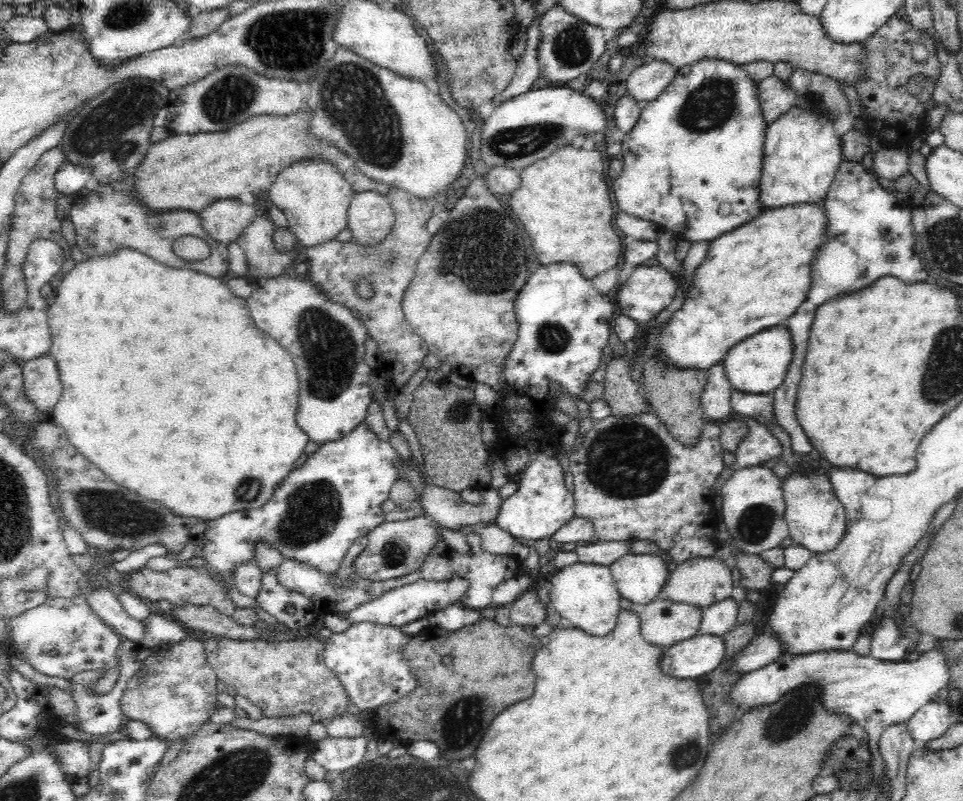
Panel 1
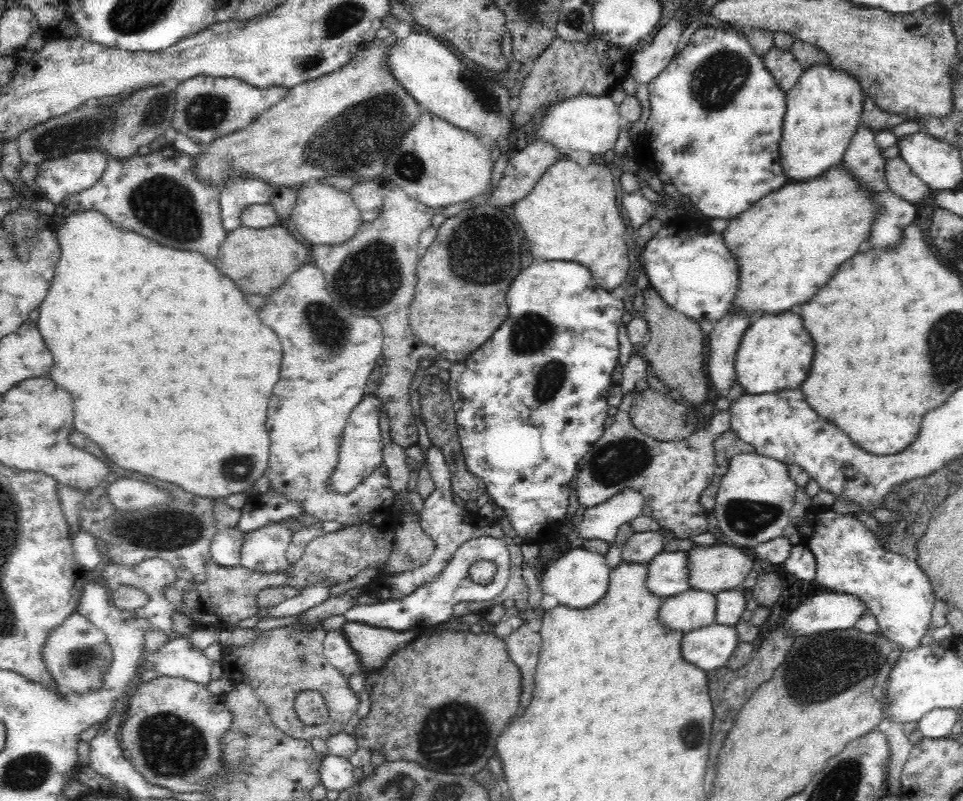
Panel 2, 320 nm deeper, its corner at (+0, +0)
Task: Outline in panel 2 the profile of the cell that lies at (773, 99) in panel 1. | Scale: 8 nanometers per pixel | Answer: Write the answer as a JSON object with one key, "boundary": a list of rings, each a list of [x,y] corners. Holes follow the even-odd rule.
{"boundary":[[[773,44],[762,57],[768,72],[774,77],[782,92],[786,93],[794,88],[804,70],[790,51],[780,50]]]}

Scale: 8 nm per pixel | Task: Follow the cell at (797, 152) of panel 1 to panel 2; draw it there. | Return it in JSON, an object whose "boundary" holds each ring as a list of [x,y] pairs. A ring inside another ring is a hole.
{"boundary":[[[822,63],[803,71],[794,88],[785,95],[787,109],[779,144],[783,171],[792,182],[816,179],[835,164],[842,163],[846,147],[861,122],[866,96],[849,72]]]}

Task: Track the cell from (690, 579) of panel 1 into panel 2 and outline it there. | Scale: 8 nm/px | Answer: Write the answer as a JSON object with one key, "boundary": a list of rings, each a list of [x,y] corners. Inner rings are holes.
{"boundary":[[[732,544],[710,545],[687,553],[688,583],[692,589],[716,594],[741,586],[753,571],[754,559],[749,552]]]}

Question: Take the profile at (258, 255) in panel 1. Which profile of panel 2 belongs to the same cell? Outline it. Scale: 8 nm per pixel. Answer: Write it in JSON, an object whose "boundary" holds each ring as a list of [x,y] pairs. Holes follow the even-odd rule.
{"boundary":[[[242,225],[226,236],[212,262],[218,271],[228,276],[242,292],[267,297],[276,289],[282,288],[287,277],[306,264],[306,256],[308,250],[295,240],[284,226],[255,230]]]}

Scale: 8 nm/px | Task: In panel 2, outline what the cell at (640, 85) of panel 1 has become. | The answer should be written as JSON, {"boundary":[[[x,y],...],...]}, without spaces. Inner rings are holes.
{"boundary":[[[678,20],[666,23],[655,35],[648,48],[633,52],[629,64],[629,75],[638,84],[649,84],[668,66],[687,23],[684,24]]]}

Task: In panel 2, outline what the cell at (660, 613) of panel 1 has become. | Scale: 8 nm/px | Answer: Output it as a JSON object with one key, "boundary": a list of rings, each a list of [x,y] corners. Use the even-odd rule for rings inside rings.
{"boundary":[[[690,589],[662,601],[659,621],[672,630],[687,633],[715,623],[717,600],[711,592]]]}

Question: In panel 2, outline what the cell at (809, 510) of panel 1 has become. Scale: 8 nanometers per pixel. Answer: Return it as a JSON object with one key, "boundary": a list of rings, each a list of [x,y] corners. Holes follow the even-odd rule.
{"boundary":[[[810,510],[808,516],[799,526],[799,531],[807,547],[814,553],[817,562],[816,582],[830,590],[845,592],[858,596],[870,608],[870,614],[877,618],[879,631],[885,637],[896,643],[897,648],[903,652],[920,646],[920,640],[927,634],[926,628],[931,622],[932,606],[934,606],[934,591],[926,576],[919,567],[916,557],[912,555],[899,555],[886,551],[874,533],[866,525],[858,521],[856,516],[838,515],[830,510]]]}

